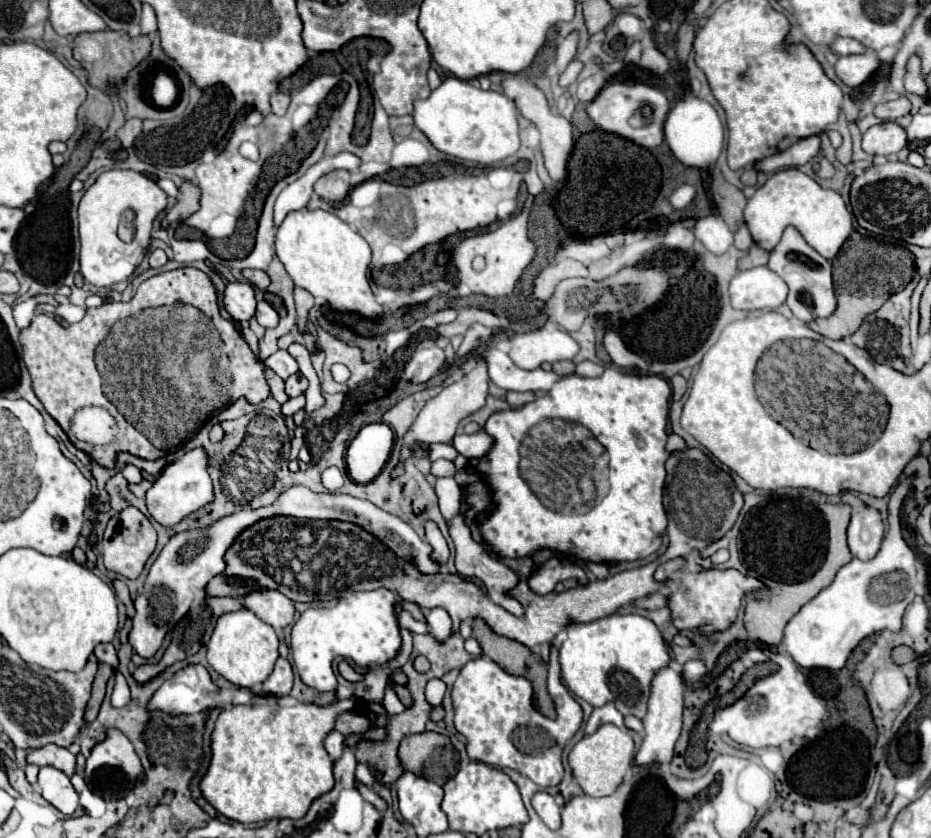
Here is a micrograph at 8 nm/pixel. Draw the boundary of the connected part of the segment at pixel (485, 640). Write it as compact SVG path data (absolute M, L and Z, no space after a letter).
M475 618L473 620L473 638L477 638L477 642L481 644L483 648L483 654L489 656L491 660L495 660L505 672L513 674L513 676L523 676L527 680L531 680L533 684L533 692L535 692L535 706L541 714L545 714L547 718L555 718L555 706L553 706L553 700L547 692L547 664L543 662L543 658L539 654L533 654L527 646L523 644L517 644L515 640L509 640L509 638L503 638L503 636L497 636L483 620Z

